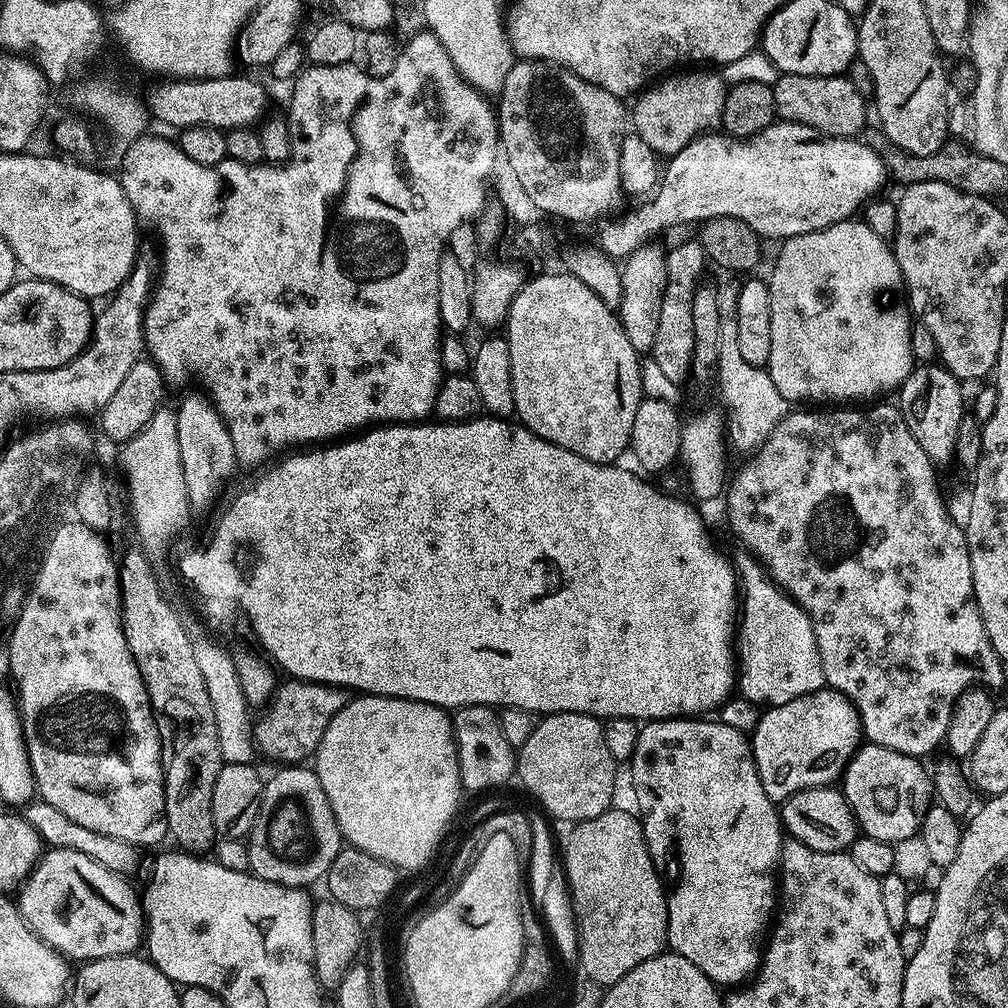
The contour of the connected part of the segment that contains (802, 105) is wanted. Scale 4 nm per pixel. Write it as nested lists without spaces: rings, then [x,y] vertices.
[[[781,75],[780,81],[772,85],[774,106],[777,117],[790,124],[801,124],[811,128],[813,133],[821,136],[847,136],[856,138],[863,133],[870,120],[870,108],[866,98],[855,89],[854,82],[847,75],[842,76],[789,76]]]

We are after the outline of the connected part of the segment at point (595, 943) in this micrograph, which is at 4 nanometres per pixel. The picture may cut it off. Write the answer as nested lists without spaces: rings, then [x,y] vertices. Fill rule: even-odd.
[[[619,806],[607,808],[598,818],[579,821],[576,828],[568,836],[568,841],[562,844],[562,872],[566,877],[566,887],[570,893],[571,909],[576,918],[576,934],[578,937],[578,964],[584,967],[584,976],[601,986],[611,986],[617,984],[623,976],[630,974],[634,966],[646,962],[646,958],[654,958],[665,951],[668,942],[668,892],[665,881],[659,872],[656,871],[654,862],[650,858],[650,850],[646,846],[644,837],[644,826],[639,815],[631,816],[628,812],[623,812]]]

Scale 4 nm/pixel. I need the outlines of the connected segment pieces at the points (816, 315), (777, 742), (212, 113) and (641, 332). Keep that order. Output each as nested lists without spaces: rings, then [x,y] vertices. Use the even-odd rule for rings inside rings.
[[[853,218],[831,224],[810,234],[798,234],[779,245],[780,253],[776,256],[776,265],[772,268],[772,277],[767,277],[766,283],[770,290],[770,358],[766,371],[774,386],[778,386],[778,394],[789,402],[795,400],[817,400],[817,405],[828,406],[831,400],[840,402],[868,402],[873,398],[880,398],[883,392],[895,393],[905,378],[910,375],[914,367],[912,355],[912,325],[913,317],[910,309],[902,299],[902,281],[896,256],[891,250],[889,241],[882,239],[863,219]]]
[[[827,686],[819,688],[814,694],[794,698],[794,702],[773,704],[760,716],[756,729],[750,732],[752,757],[762,778],[762,786],[771,800],[783,802],[798,790],[832,786],[843,777],[845,769],[852,760],[852,755],[862,744],[862,729],[858,710],[840,692]]]
[[[229,74],[205,80],[165,79],[156,82],[152,93],[146,99],[146,107],[153,117],[156,116],[164,124],[175,130],[207,126],[221,130],[247,129],[255,125],[264,106],[264,88],[256,80],[248,76]]]
[[[649,242],[631,252],[620,269],[622,274],[622,298],[618,309],[620,325],[626,330],[626,338],[630,338],[630,346],[634,346],[634,350],[641,354],[651,353],[654,346],[658,318],[662,314],[662,298],[666,290],[667,265],[665,249],[660,249],[656,242]]]

